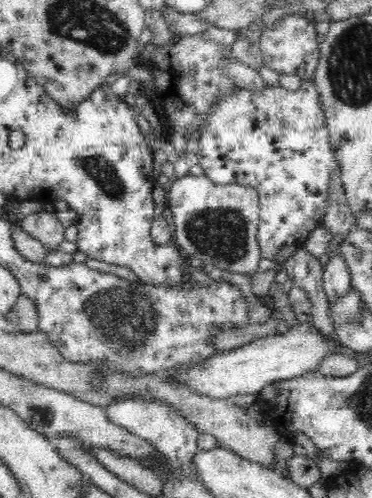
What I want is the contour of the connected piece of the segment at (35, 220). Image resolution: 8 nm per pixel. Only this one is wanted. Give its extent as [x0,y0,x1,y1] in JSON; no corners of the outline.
[18,212,65,251]

